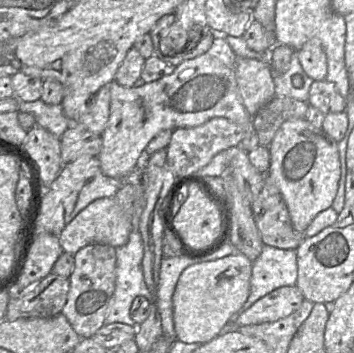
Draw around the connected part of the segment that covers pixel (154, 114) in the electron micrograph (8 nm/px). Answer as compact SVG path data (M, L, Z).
M208 53L184 61L170 75L140 87L123 87L113 80L108 89L109 119L101 134L102 147L97 156L103 174L108 177L130 182L129 175L140 154L157 134L163 130L196 127L215 117L227 118L244 129L239 146L246 152L259 146L253 117L241 102L234 68L226 67Z

